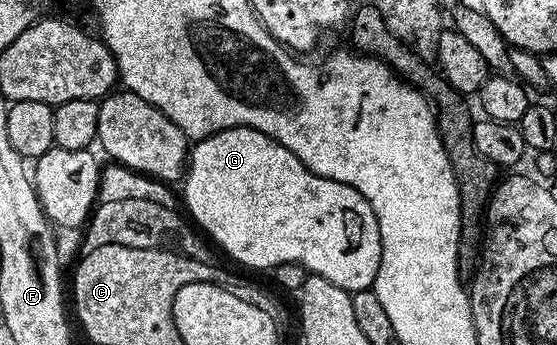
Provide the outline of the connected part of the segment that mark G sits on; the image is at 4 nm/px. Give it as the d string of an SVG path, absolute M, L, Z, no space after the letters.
M238 125L235 129L226 129L208 137L198 138L190 146L189 160L186 162L185 176L182 181L183 193L181 189L181 197L182 200L183 197L187 200L188 210L186 209L186 212L189 214L190 220L220 250L223 248L233 260L240 261L241 264L248 265L251 269L266 269L266 271L273 270L279 264L301 264L308 274L329 279L329 283L337 283L337 287L341 287L349 294L374 286L377 267L381 267L381 231L377 227L373 207L369 207L367 200L353 187L349 187L345 183L337 183L333 179L325 179L321 175L309 171L305 167L305 163L301 163L301 159L297 159L297 155L293 155L293 151L289 151L283 145L278 145L272 137L267 137L261 131L249 129L245 125Z

